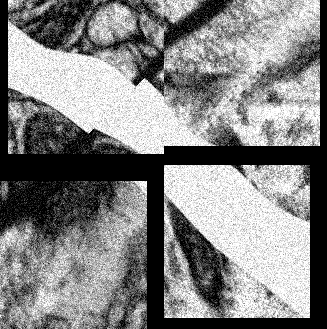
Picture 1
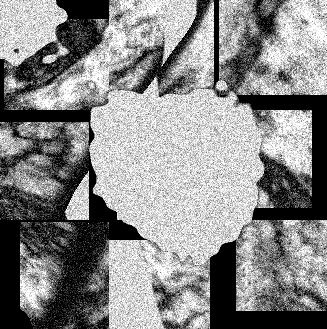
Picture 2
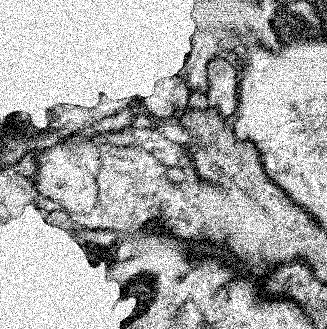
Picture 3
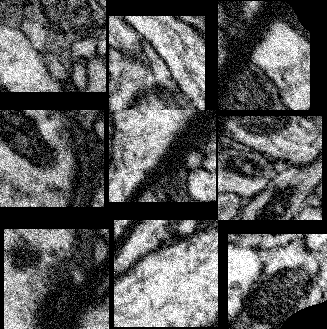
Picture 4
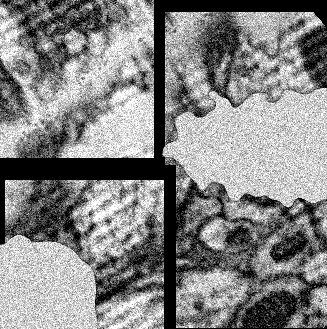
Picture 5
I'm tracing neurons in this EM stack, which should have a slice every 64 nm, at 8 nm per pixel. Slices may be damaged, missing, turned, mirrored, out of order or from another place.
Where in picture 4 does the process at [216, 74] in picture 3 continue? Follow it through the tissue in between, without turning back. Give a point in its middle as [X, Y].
[206, 187]

